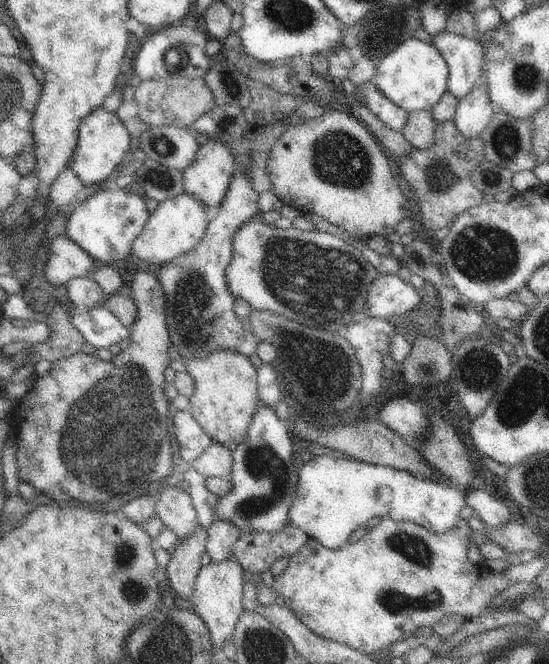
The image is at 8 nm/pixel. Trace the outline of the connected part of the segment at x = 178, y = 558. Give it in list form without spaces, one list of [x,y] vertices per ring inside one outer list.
[[[198,525],[194,536],[181,541],[171,551],[171,560],[167,566],[168,582],[176,597],[189,600],[194,593],[197,575],[201,570],[200,558],[206,553],[208,530]]]

